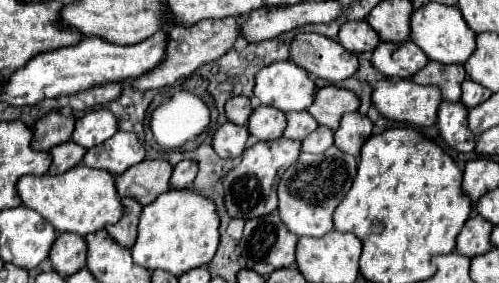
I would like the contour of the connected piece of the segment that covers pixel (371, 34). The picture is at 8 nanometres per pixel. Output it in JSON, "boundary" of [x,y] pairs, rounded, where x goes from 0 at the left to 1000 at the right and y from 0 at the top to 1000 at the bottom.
{"boundary":[[[731,71],[719,78],[691,78],[679,106],[679,155],[691,163],[691,177],[707,184],[707,191],[723,191],[723,184],[739,184],[760,155],[760,127],[747,99],[739,99],[739,85]]]}

